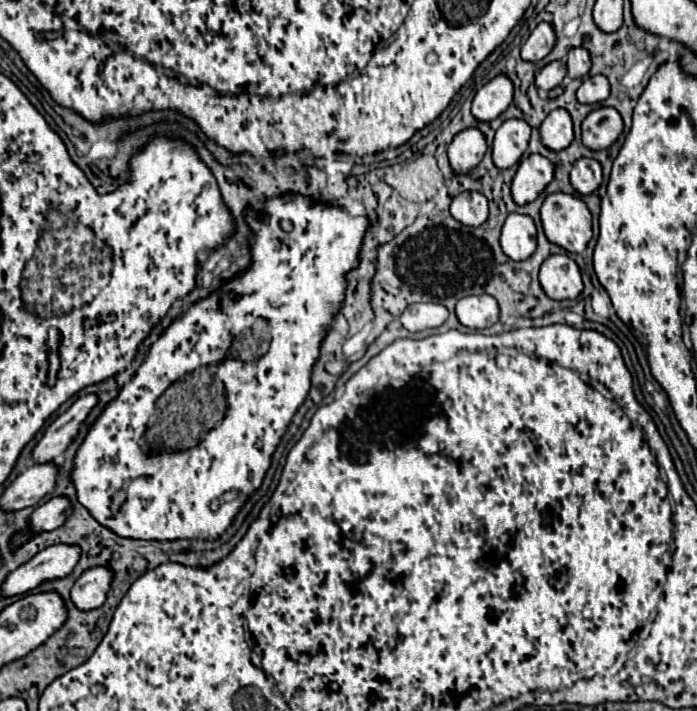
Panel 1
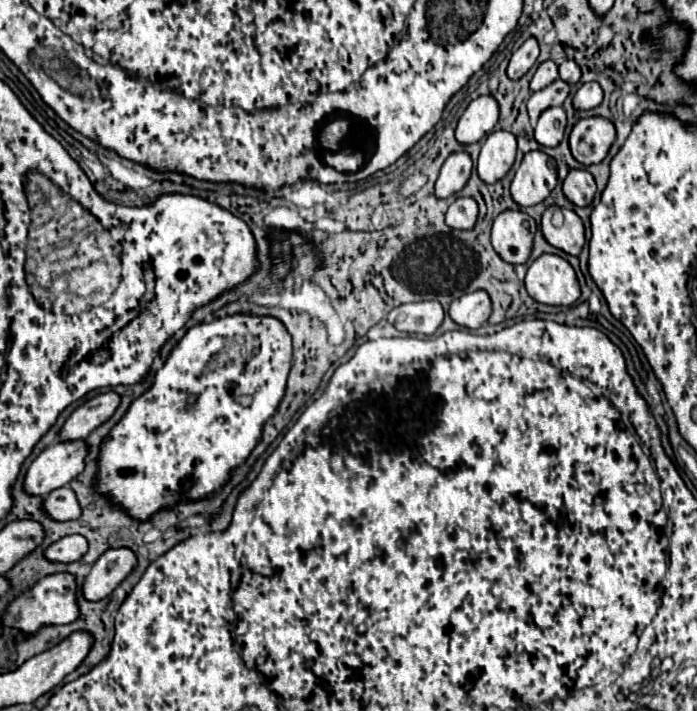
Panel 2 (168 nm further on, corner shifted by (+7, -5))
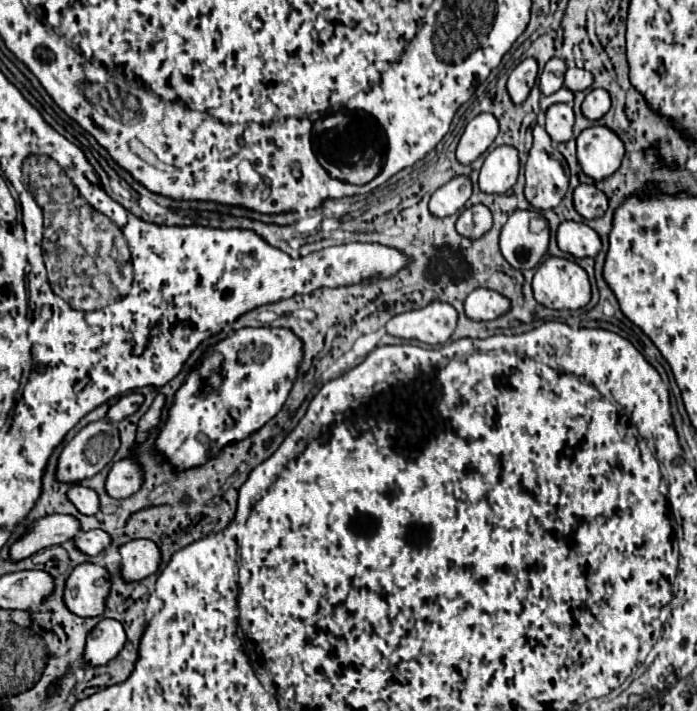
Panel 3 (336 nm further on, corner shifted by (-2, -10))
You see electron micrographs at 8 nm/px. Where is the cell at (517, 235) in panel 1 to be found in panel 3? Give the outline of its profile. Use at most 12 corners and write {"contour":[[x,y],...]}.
{"contour":[[515,210],[499,248],[513,268],[535,268],[549,228],[533,234],[529,210]]}

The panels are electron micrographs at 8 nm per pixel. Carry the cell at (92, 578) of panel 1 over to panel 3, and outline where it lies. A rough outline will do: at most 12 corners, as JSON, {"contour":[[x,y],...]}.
{"contour":[[149,540],[119,548],[121,576],[139,582],[157,572],[161,552]]}

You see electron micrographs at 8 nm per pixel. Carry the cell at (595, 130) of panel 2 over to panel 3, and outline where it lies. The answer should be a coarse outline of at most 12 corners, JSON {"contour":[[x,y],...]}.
{"contour":[[605,126],[577,138],[579,166],[593,180],[619,168],[625,148]]}

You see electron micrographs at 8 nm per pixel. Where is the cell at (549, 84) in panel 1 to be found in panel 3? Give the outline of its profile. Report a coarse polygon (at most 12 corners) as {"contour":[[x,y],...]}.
{"contour":[[551,58],[539,78],[549,96],[565,82],[565,62]]}

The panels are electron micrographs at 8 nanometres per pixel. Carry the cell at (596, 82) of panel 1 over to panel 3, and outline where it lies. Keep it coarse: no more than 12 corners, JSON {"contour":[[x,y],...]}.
{"contour":[[593,88],[585,102],[583,114],[599,120],[611,108],[609,92]]}

